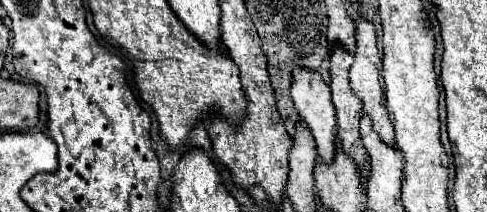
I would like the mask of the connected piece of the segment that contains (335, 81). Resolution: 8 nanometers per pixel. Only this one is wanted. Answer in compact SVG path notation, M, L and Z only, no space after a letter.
M337 43L329 55L329 61L331 61L329 87L333 93L333 105L337 109L337 139L343 151L357 161L359 171L365 181L367 179L367 151L363 151L363 143L359 137L359 117L363 111L363 103L355 95L349 83L349 67L351 67L353 55L341 43Z

